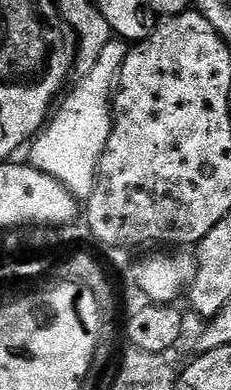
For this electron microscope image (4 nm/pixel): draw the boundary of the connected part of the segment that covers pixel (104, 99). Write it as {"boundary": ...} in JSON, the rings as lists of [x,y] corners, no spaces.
{"boundary":[[[111,38],[109,45],[101,49],[101,57],[97,57],[93,69],[81,76],[75,88],[72,86],[66,92],[43,130],[29,144],[31,166],[61,181],[61,185],[65,185],[80,201],[85,201],[93,193],[99,176],[101,153],[105,153],[105,145],[109,145],[115,85],[119,81],[119,70],[128,50],[128,44],[124,40]]]}

